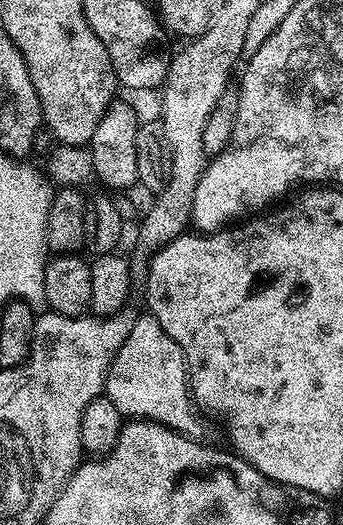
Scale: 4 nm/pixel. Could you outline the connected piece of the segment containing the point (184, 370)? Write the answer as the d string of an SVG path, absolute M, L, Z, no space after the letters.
M148 313L138 314L127 341L119 345L119 353L111 361L105 375L103 393L119 409L122 417L130 420L148 419L150 423L162 423L182 435L196 436L201 419L193 408L195 399L189 384L189 366L185 363L183 349L159 325L159 321Z

